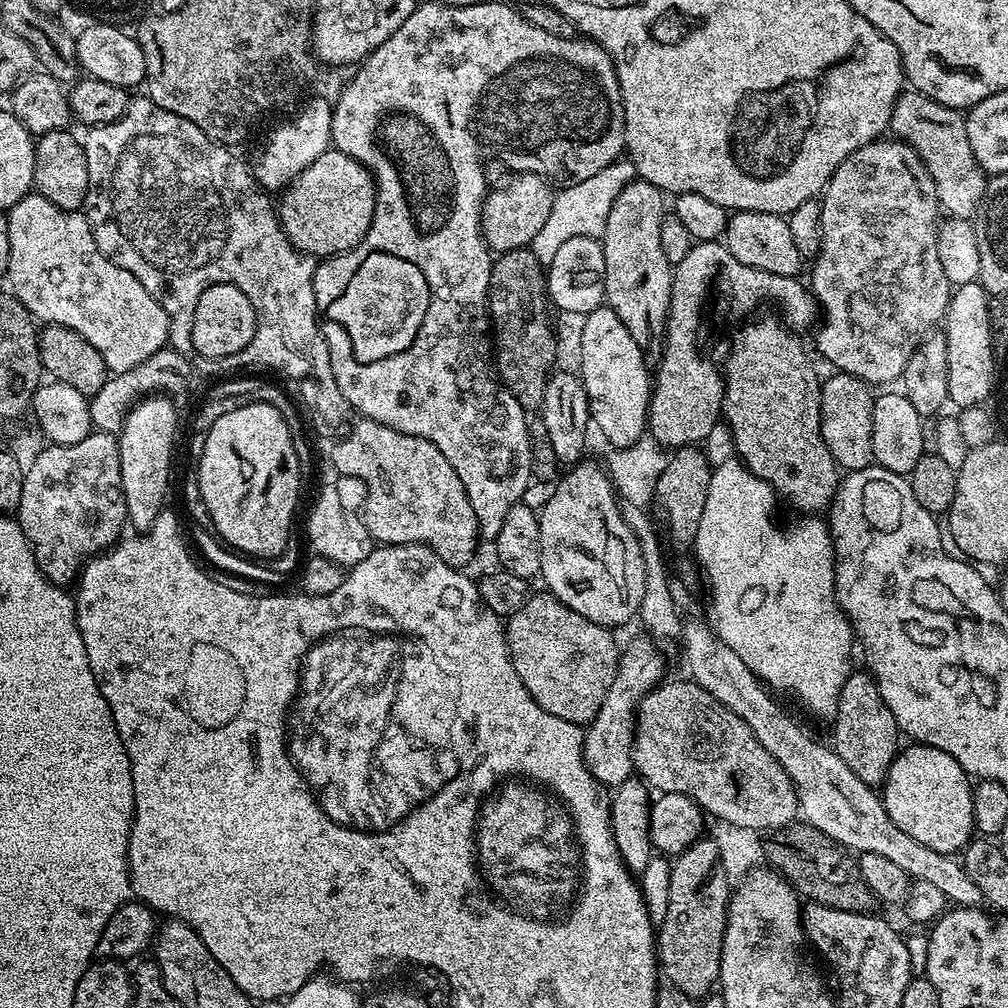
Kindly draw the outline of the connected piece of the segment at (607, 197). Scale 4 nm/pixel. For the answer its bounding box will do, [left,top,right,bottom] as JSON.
[530,158,637,266]

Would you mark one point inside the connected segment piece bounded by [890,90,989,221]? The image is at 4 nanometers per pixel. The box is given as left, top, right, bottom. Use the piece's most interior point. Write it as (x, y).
(937, 133)

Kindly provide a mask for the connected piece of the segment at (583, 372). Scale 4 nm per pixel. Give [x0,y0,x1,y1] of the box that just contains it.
[578,306,653,449]

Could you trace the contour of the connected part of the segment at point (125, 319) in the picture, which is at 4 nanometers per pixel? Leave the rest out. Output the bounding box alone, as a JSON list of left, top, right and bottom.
[6,194,168,374]

